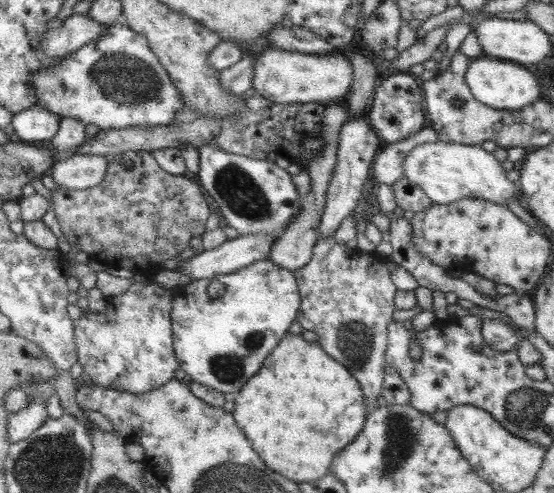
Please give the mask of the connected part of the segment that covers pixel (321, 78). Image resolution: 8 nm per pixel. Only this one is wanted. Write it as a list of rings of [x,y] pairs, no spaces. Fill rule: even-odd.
[[[282,47],[264,49],[256,57],[254,88],[257,94],[278,104],[347,100],[354,86],[354,66],[351,59],[335,54],[299,53]]]

